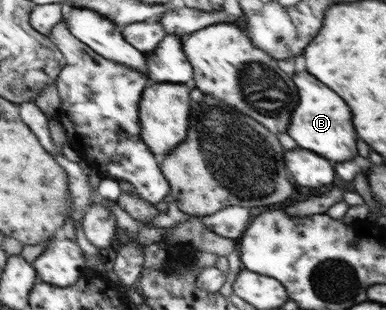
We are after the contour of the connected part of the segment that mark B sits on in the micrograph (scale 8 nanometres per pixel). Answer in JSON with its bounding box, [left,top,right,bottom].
[287,71,357,162]

